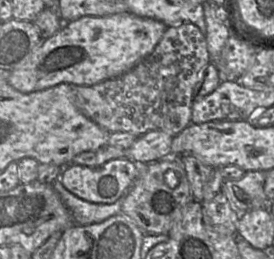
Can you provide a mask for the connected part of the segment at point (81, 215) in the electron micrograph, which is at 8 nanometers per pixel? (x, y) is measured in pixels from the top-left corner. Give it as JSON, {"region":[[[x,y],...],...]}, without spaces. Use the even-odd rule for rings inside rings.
{"region":[[[55,180],[51,185],[69,209],[75,225],[100,223],[110,217],[121,214],[123,197],[111,204],[91,203],[70,193],[59,180]]]}

